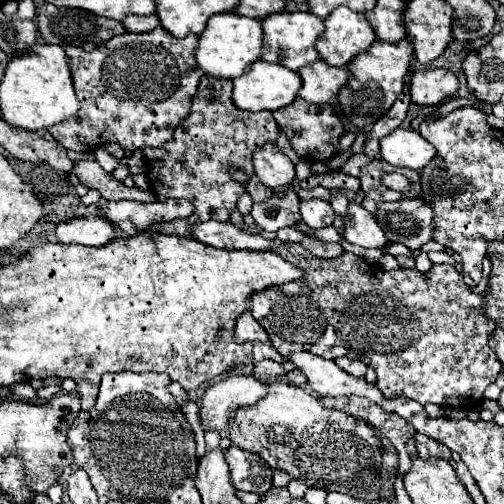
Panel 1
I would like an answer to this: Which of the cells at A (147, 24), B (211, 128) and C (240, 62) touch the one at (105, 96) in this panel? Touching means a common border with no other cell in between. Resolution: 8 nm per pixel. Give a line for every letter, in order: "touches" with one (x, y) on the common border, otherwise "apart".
A: touches (144, 31)
B: touches (180, 121)
C: touches (196, 59)

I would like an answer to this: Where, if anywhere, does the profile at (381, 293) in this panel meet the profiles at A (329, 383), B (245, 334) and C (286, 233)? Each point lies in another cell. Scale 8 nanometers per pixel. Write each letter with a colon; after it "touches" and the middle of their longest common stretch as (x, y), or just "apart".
A: touches (312, 354)
B: touches (259, 323)
C: touches (292, 242)

